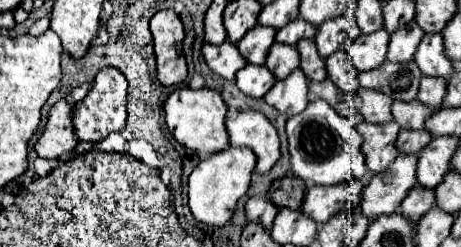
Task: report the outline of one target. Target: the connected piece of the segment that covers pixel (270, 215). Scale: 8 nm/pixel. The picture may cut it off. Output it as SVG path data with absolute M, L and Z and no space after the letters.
M252 197L246 201L246 219L260 223L264 229L270 229L276 211L278 209L266 197Z

